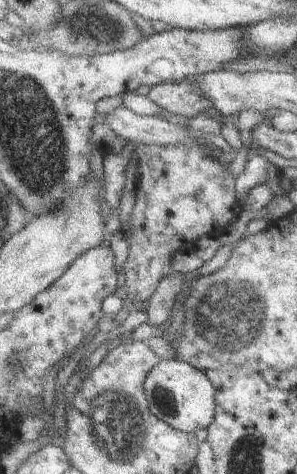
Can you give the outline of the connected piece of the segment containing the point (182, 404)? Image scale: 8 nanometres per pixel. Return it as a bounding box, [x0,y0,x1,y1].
[145,359,217,433]

